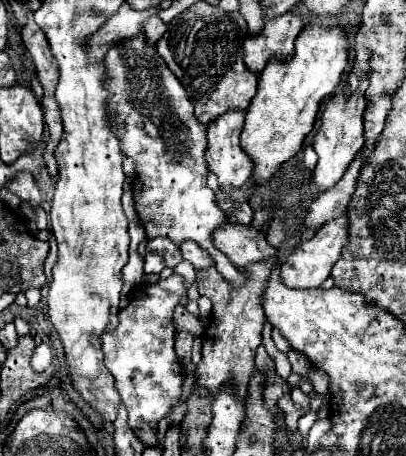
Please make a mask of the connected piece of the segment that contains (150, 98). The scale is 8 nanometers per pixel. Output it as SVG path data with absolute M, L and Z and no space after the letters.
M145 35L133 37L131 41L123 41L123 45L115 45L115 49L109 49L109 53L105 55L105 61L107 69L111 69L111 81L107 81L107 103L115 113L115 135L123 145L123 153L135 159L137 165L137 177L133 181L133 199L139 221L145 227L145 239L151 241L155 237L167 237L177 247L181 247L183 241L195 241L199 247L209 251L209 255L215 259L217 271L235 289L243 287L249 277L241 273L229 261L229 257L213 245L213 233L223 223L227 223L227 215L219 209L219 205L215 203L215 193L207 187L207 127L201 121L197 121L193 113L193 103L187 97L183 85L167 69L167 65L163 65L163 59L155 53L155 47L149 47L145 43Z

